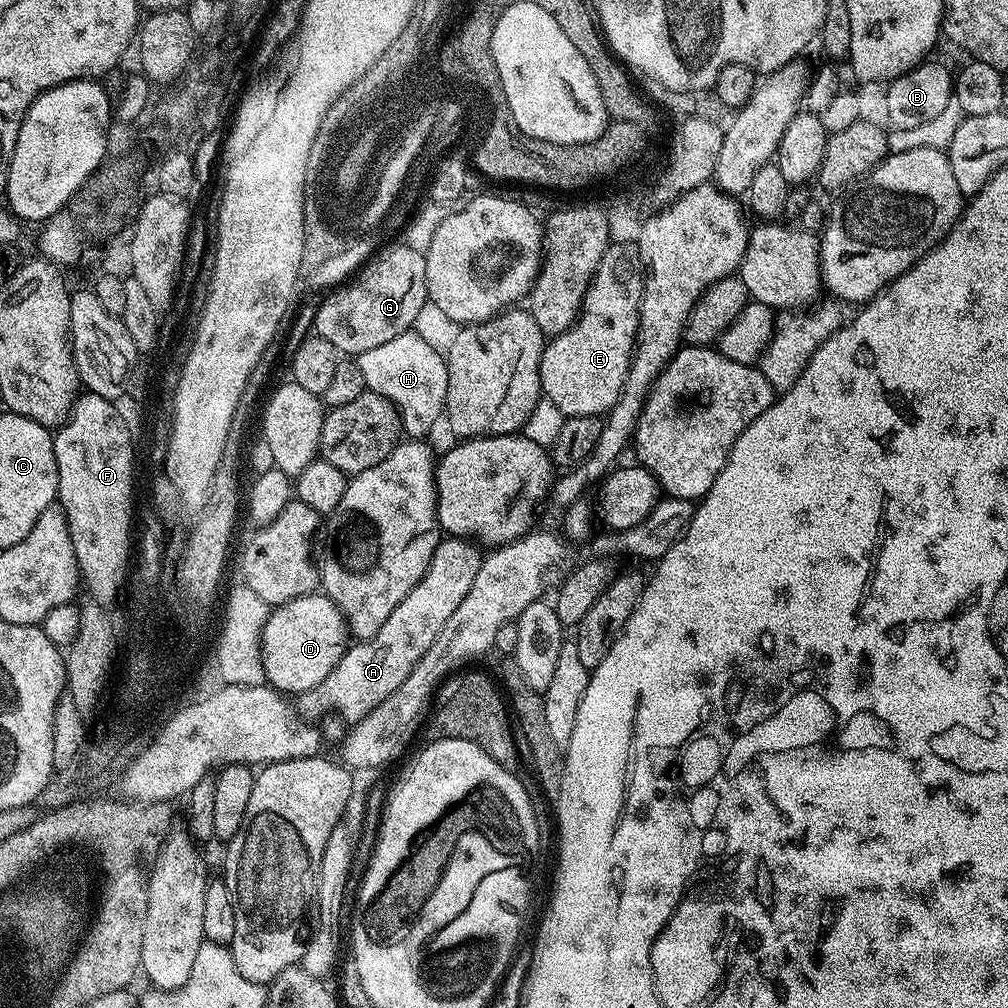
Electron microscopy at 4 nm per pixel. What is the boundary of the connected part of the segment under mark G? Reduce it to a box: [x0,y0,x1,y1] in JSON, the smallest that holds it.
[315,242,429,358]

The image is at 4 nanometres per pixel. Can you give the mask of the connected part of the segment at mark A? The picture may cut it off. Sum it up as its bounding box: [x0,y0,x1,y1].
[330,538,482,721]

